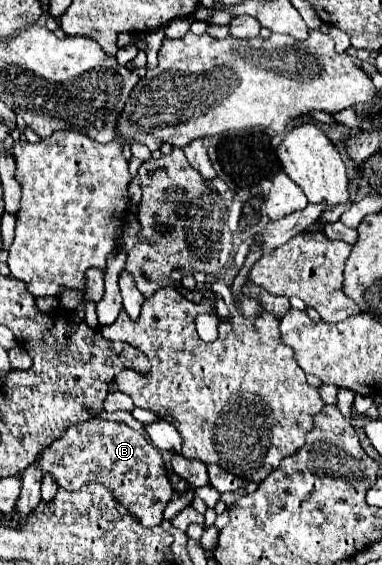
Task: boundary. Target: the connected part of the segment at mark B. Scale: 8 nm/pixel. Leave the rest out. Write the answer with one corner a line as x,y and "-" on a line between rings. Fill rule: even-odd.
89,419
71,425
63,437
55,439
37,455
33,465
41,475
53,475
53,481
67,491
77,491
91,481
109,487
113,497
143,527
161,525
163,509
173,497
173,485
159,449
147,437
117,421

